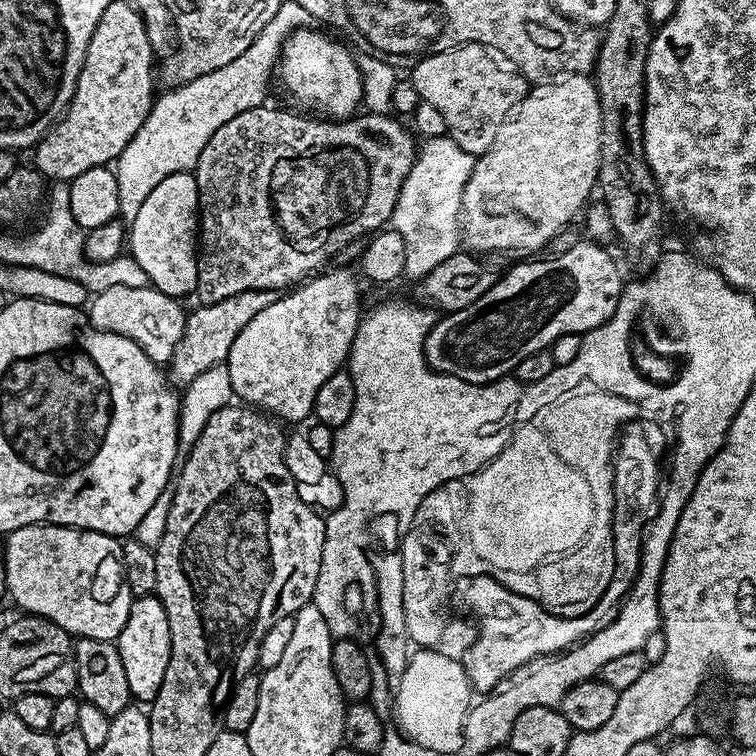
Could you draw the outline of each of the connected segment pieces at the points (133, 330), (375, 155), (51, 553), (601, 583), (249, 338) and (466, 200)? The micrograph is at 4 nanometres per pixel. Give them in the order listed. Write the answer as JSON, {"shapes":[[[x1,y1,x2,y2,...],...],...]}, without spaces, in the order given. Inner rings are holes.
{"shapes":[[[110,286,110,290,102,290,91,297,86,315,95,328,122,334,138,342,154,363,164,366,171,361,184,333,186,308,180,304,183,303,177,297,162,294,151,286]],[[261,106,242,110,242,114,238,114,238,118,230,118,230,122,226,122,226,126,218,126,218,130,214,130,214,138,210,138,210,142,206,142,196,163,194,175,200,195,200,215,198,217,198,255,196,257,198,278,196,279,195,295,200,296,198,298,200,304,222,302,224,298,234,298,234,294,243,292,266,292,284,287,287,289,289,286,303,281,309,274,315,273,317,269,324,266,319,266,319,264,326,263,335,252,336,255,343,253,347,244,356,244,359,236,364,236,367,232,372,232,375,228,380,228,383,224,387,225,391,221,392,211,398,202,398,194,402,190,402,182,406,178,406,174,410,174,412,163,416,161,418,144,412,141,413,133,407,127,404,129,399,124,401,121,395,115,365,111,364,116,353,114,347,118,311,120,308,116,295,116,294,113,287,112,284,108,268,107]],[[31,524,9,532,3,544,7,595,12,596,15,607,54,622,73,638,85,636,115,642,120,637,126,618,130,618,134,597,124,577,121,541,117,537,85,528,68,528,65,524]],[[576,390,571,394,565,394,548,405,548,421,543,421,542,427,558,458,574,466,574,470,578,470,578,474,582,474,582,478,590,482,590,494,594,498,594,518,587,538,578,547,563,556,544,561,529,579,533,580,529,582,527,591,551,616,586,614,594,606,594,602,602,598,606,586,610,586,614,578,614,453,624,425,632,420,639,420,642,416,639,404,613,392]],[[344,268,323,272,313,275,307,282,284,294,289,296,281,300,280,297,273,299,270,306,254,314,254,318,246,322,242,334,234,338,234,346,230,346,226,363,230,370,233,397,265,414,271,414,280,422,304,420,313,415,316,392,322,390,322,382,326,382,326,378,336,376,339,368,341,371,345,367,348,351,360,330,360,288,355,278]],[[564,74,559,78,549,79,547,82,537,83,535,86,529,87,528,92,522,98,522,102,518,102,518,106,514,109,512,113,508,115,508,120,502,126,502,130,498,130,498,138,495,142,490,145,482,155,472,165,472,173,470,178,466,182,464,187,464,193,462,194,462,206,460,207,460,231,459,236,461,238,463,247,465,249,471,250,476,254,484,254,480,252,504,252,507,248,541,248,543,249,549,242,550,238,554,238,554,234,558,234,558,230,569,227,573,223,572,220,581,215,582,209,589,203,590,197,588,195,591,192,594,192,594,189,597,187,598,181,600,179,600,139,602,138,602,110,600,109,600,99,598,98,598,90,596,89,596,81,591,75,588,74]]]}

